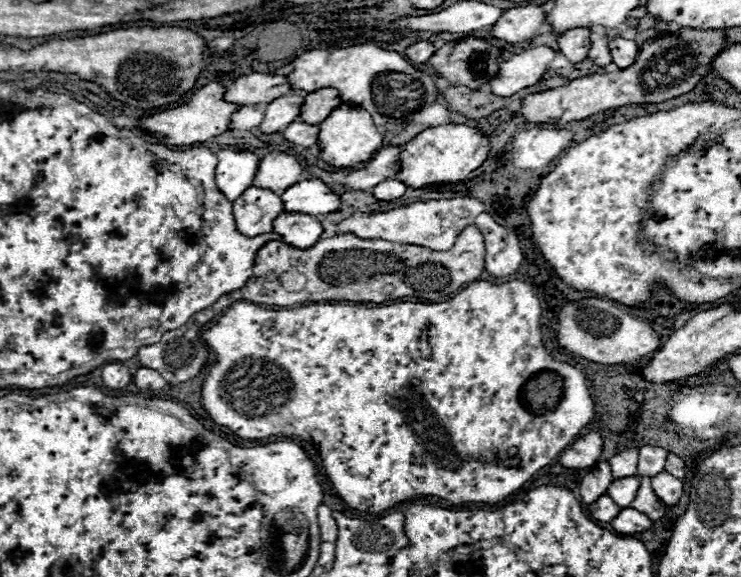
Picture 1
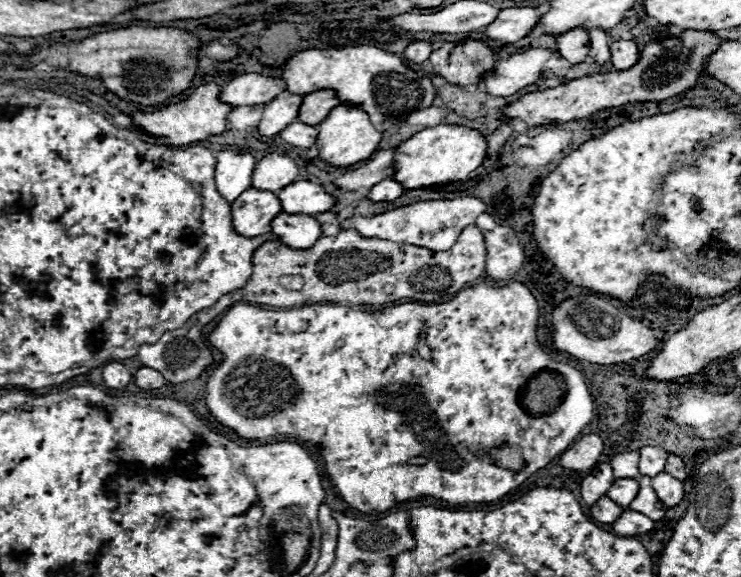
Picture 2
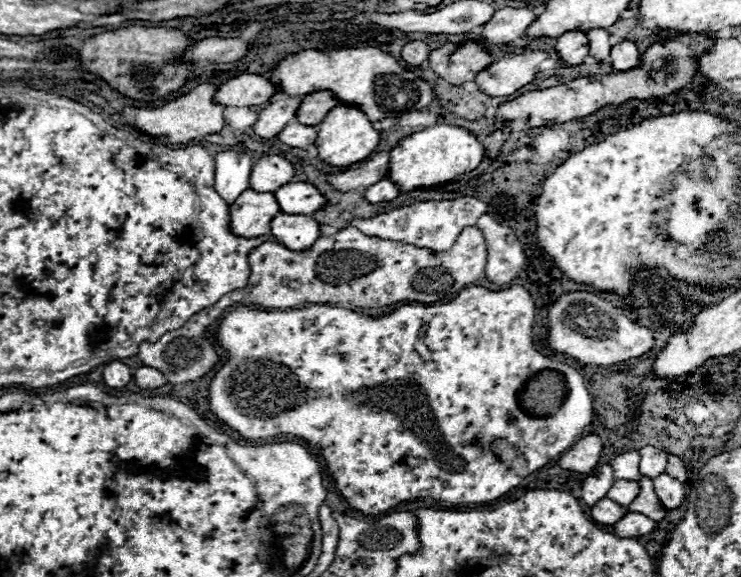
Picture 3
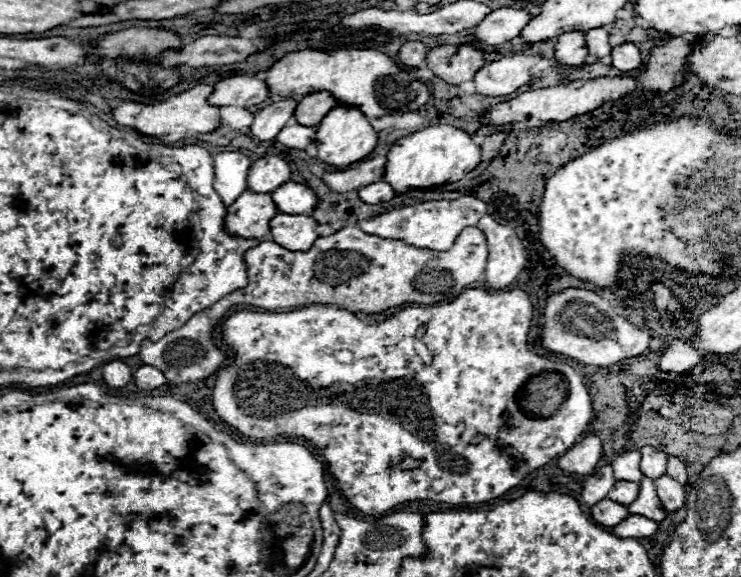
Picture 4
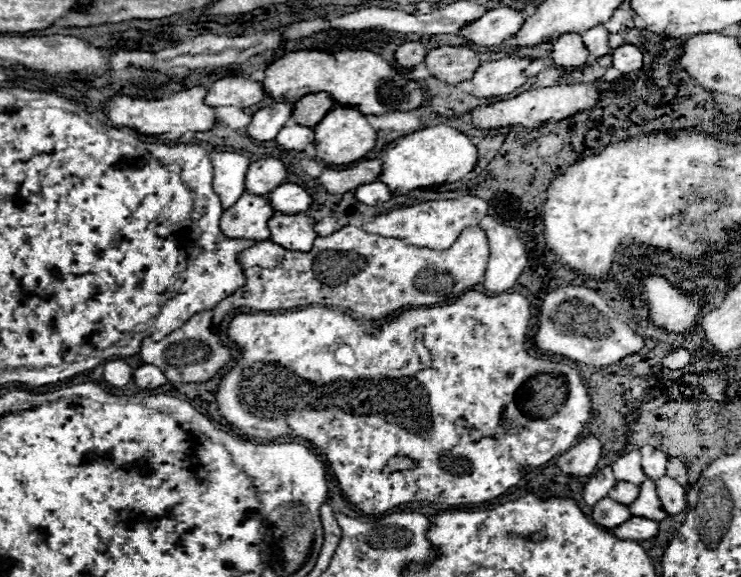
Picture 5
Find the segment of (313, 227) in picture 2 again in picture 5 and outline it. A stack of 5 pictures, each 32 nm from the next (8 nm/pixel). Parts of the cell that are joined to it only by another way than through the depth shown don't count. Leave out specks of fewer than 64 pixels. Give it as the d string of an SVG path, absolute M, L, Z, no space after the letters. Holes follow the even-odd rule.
M276 214L270 218L270 240L288 250L308 252L318 236L314 232L316 220L306 214Z

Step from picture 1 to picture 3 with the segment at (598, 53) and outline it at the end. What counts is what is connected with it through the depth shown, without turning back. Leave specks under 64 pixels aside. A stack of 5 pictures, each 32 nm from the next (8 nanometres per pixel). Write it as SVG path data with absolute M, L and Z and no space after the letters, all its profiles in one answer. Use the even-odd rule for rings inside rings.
M592 28L586 32L590 38L590 56L602 62L604 58L610 56L610 42L608 42L608 32L604 28Z

